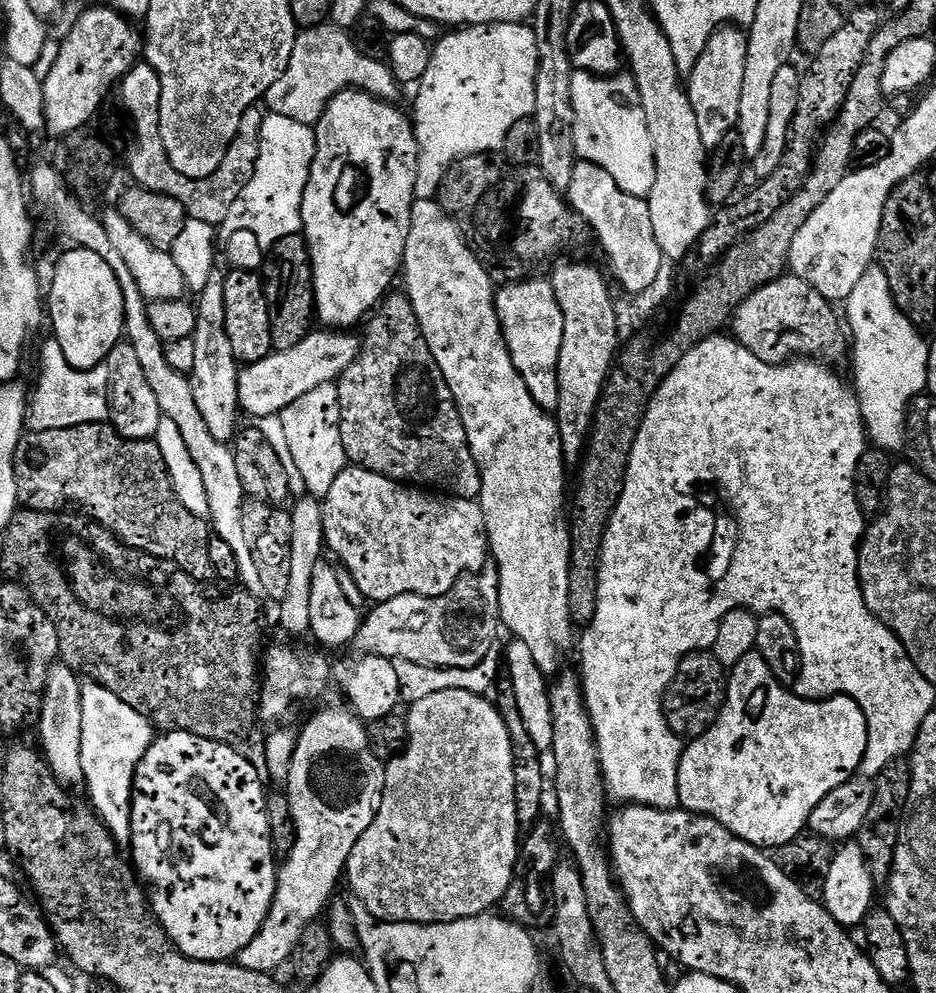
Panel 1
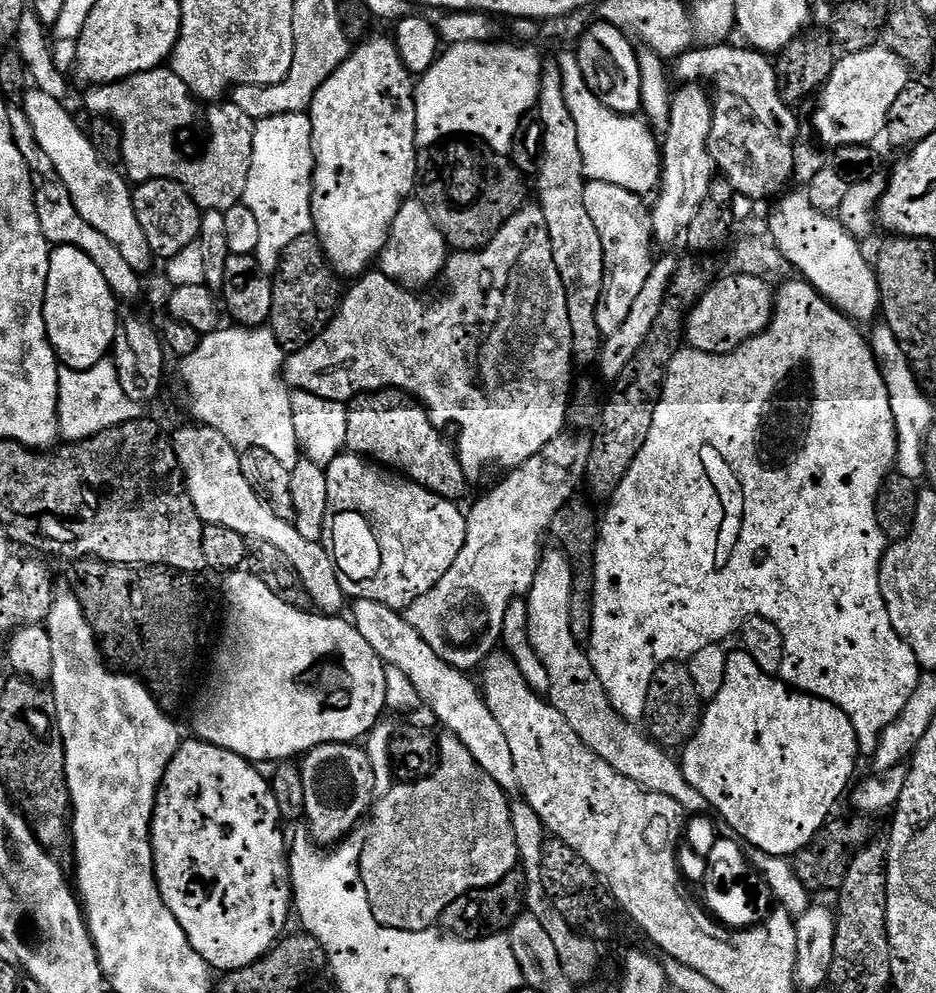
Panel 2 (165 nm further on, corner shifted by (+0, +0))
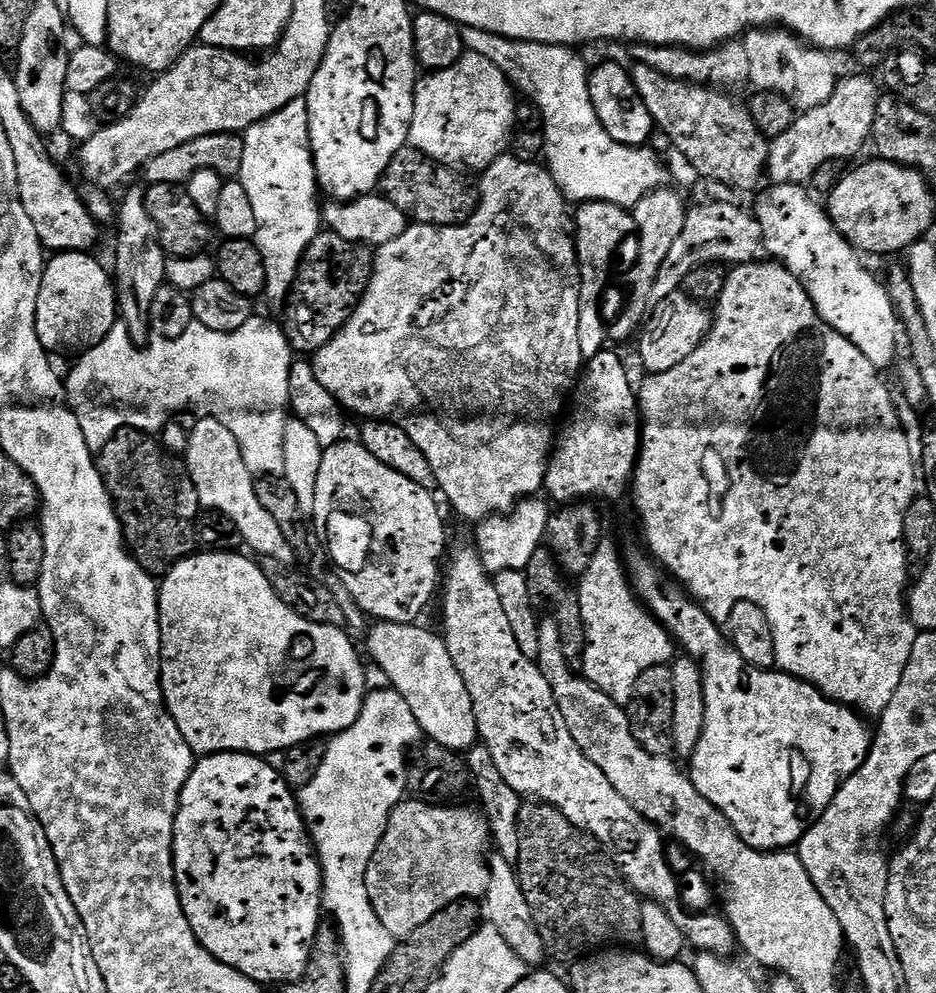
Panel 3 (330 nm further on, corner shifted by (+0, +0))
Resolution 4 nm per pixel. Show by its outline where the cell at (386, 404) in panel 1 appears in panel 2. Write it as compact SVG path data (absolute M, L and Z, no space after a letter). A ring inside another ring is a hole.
M381 390L355 397L347 405L346 448L447 500L463 501L470 482L460 465L455 447L444 441L445 433L432 427L427 411L406 392Z

